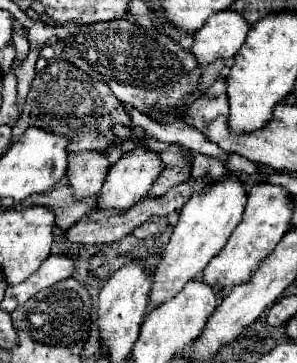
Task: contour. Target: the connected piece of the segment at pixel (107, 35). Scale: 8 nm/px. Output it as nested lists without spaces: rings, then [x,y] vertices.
[[[126,19],[82,27],[76,23],[46,25],[42,21],[34,21],[34,25],[28,27],[28,41],[32,49],[24,61],[32,61],[34,65],[36,59],[40,57],[36,45],[44,45],[50,37],[64,41],[66,61],[70,61],[84,73],[108,83],[112,93],[120,101],[130,103],[142,113],[146,113],[150,105],[156,105],[158,109],[180,105],[182,97],[198,87],[198,79],[202,75],[202,67],[196,63],[190,51],[184,51],[170,37],[160,35],[154,27],[144,29]]]

